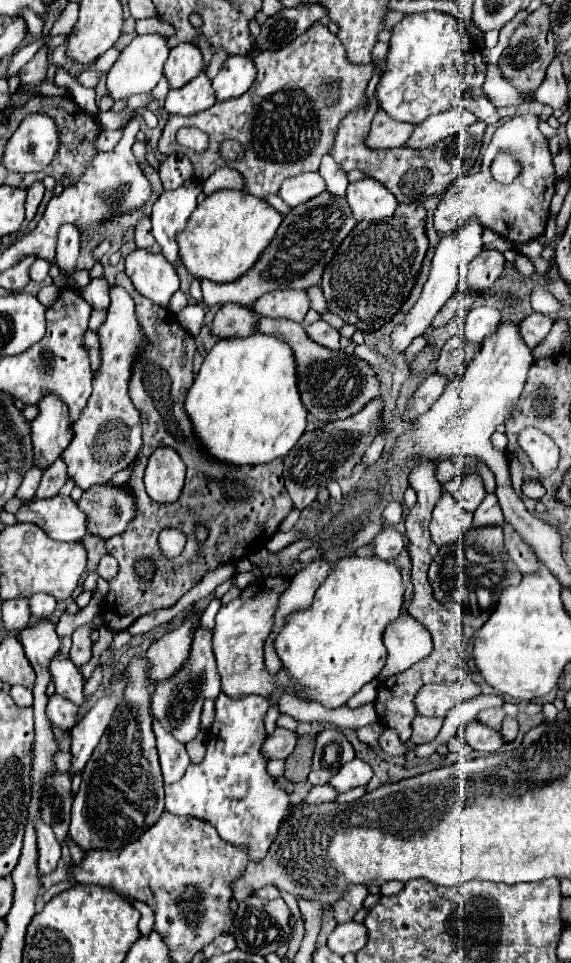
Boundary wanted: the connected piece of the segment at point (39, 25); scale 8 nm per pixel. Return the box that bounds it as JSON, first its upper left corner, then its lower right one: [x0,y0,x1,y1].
[23,11,43,37]

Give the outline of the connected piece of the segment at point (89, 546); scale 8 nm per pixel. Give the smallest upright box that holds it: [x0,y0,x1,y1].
[80,535,107,585]

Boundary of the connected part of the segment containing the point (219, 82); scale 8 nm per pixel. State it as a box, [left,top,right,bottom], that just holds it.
[213,55,255,101]

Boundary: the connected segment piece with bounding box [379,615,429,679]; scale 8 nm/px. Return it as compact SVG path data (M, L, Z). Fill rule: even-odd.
M401 615L395 625L385 631L383 643L389 657L385 669L379 673L379 679L387 679L409 669L429 653L429 641L423 643L423 627L419 627L409 615Z

